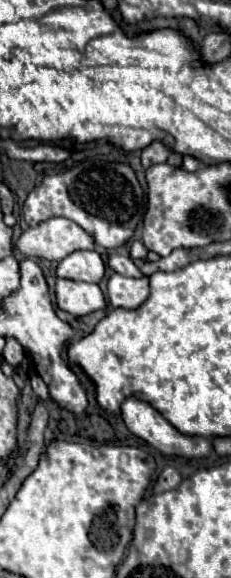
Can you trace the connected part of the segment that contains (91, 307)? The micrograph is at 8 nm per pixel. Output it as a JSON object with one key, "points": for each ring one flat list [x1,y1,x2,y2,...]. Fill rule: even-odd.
{"points":[[57,278,57,306,73,316,85,316,107,308,107,300,97,284]]}

